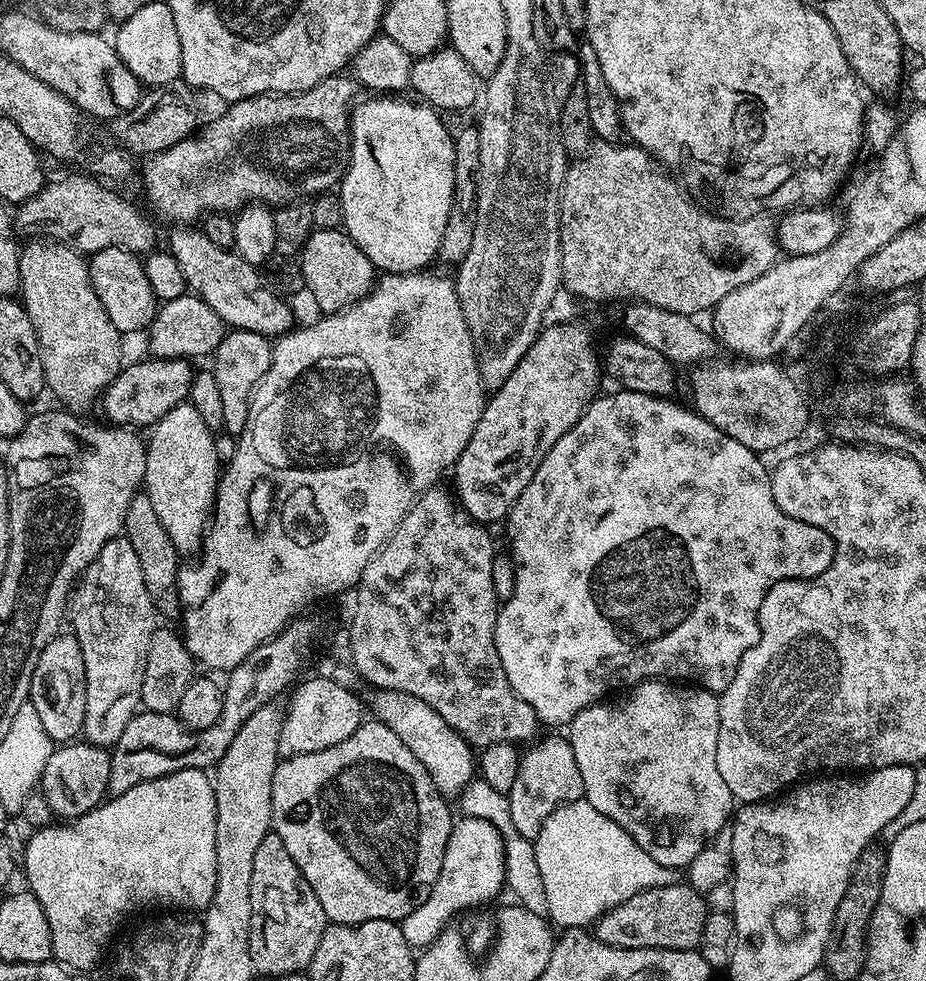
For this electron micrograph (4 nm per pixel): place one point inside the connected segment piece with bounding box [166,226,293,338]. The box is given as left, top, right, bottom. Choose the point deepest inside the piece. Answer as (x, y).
(232, 287)

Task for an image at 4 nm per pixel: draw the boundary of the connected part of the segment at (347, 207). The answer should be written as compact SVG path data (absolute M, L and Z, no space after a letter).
M376 94L371 97L373 100L361 99L359 103L351 109L350 112L350 151L348 153L348 167L344 169L344 176L341 178L338 185L338 195L340 197L340 205L342 206L342 214L344 215L344 223L342 225L343 231L347 232L348 237L354 241L362 250L362 254L366 254L366 258L370 258L370 262L379 270L381 273L387 274L389 272L418 272L429 267L428 263L433 259L437 259L440 251L440 243L442 242L442 230L446 230L446 218L450 218L450 202L452 201L452 195L454 194L454 142L452 141L453 133L448 132L448 128L444 125L445 117L441 115L437 109L423 103L415 102L411 104L408 100L400 100L404 98L397 98L392 94Z

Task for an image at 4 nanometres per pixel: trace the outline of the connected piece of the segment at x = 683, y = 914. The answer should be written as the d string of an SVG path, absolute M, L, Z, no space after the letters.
M687 882L651 888L634 898L626 898L594 925L594 935L606 946L615 948L669 948L679 952L699 949L702 926L709 914L707 899Z

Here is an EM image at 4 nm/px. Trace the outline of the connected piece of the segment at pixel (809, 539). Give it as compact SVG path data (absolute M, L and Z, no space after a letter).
M627 390L616 391L620 392L614 393L613 396L597 395L596 399L584 409L584 412L578 418L578 422L574 422L574 426L570 426L570 430L566 430L566 434L562 434L562 438L558 438L558 442L554 442L554 446L550 446L550 450L546 454L546 458L542 458L534 478L530 478L530 486L526 486L526 490L522 490L518 502L506 517L508 536L512 539L510 559L516 573L514 574L514 594L509 600L503 601L499 605L496 614L498 658L502 658L502 670L506 670L506 678L510 682L510 686L516 691L518 698L522 698L522 702L526 702L530 706L530 710L534 710L536 719L541 725L560 724L560 726L566 726L574 718L574 714L586 710L586 706L601 703L609 694L615 693L617 690L627 690L633 684L641 684L644 680L662 679L669 682L691 682L693 685L702 687L708 692L717 694L724 692L730 686L730 682L738 670L738 662L742 662L742 654L746 654L746 650L750 650L750 646L754 646L758 642L760 607L764 601L765 594L779 580L809 580L825 572L834 562L836 544L830 538L830 534L826 534L826 530L822 530L818 526L810 526L810 522L802 522L798 518L790 518L780 509L778 502L774 502L774 490L772 489L772 477L769 469L767 467L764 469L764 464L760 461L763 459L757 453L751 452L746 446L742 446L742 442L738 442L738 438L730 438L730 434L718 430L718 426L714 426L706 418L702 418L691 407L685 406L683 408L682 405L675 404L675 399Z

